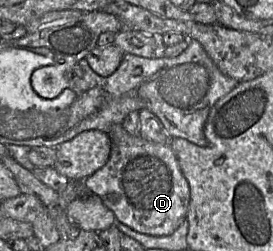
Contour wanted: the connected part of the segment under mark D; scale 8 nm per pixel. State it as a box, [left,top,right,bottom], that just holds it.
[84,124,190,235]

